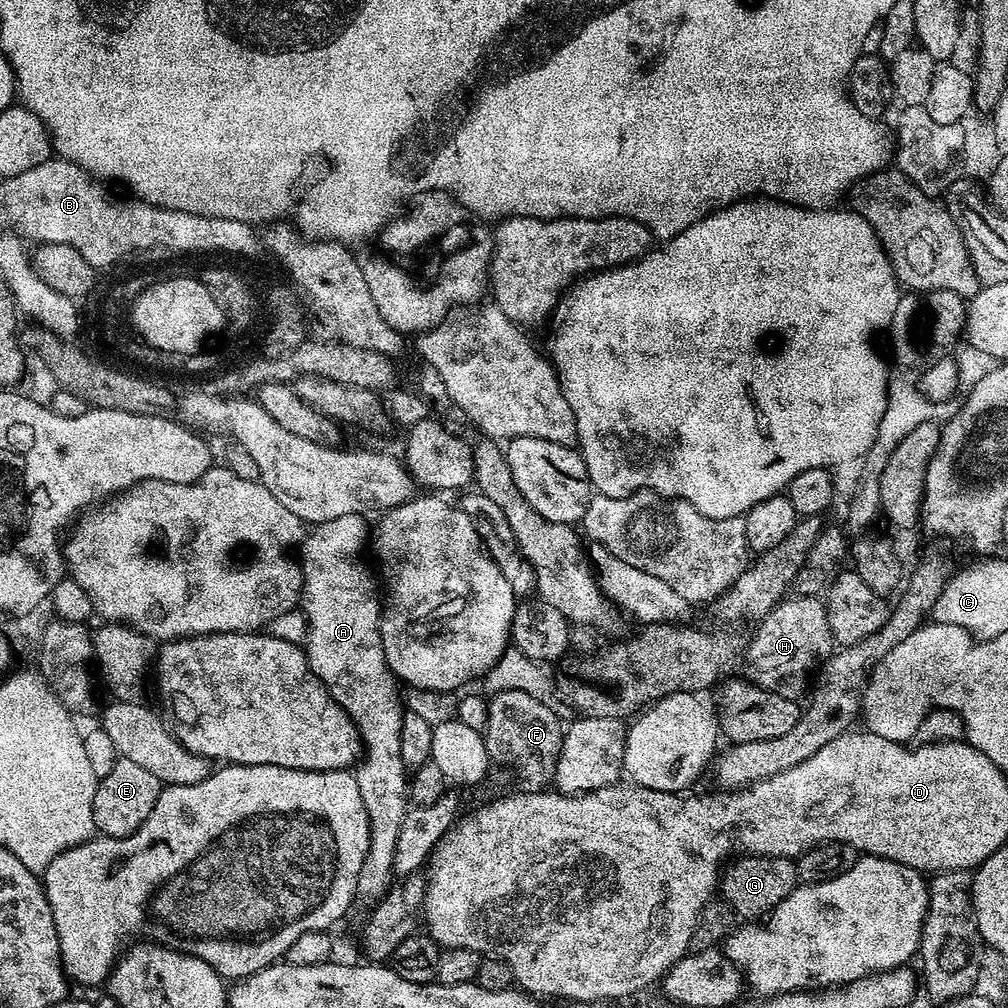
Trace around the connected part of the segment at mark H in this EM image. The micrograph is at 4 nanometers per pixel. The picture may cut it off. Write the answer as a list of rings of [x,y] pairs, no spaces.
[[[789,595],[776,603],[771,610],[755,625],[756,633],[750,636],[743,653],[744,668],[747,679],[753,684],[762,686],[762,690],[770,690],[774,694],[782,694],[782,698],[799,701],[800,695],[807,693],[810,681],[820,665],[828,659],[834,648],[832,631],[828,626],[828,612],[824,609],[824,601],[820,596]]]

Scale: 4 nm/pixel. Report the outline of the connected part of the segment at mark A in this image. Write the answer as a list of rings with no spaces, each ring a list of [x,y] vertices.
[[[346,515],[342,518],[327,520],[315,525],[305,535],[298,548],[300,570],[304,573],[302,593],[302,611],[308,621],[308,632],[302,643],[308,659],[308,669],[328,687],[329,694],[341,704],[356,727],[360,729],[362,741],[362,759],[355,769],[358,790],[366,802],[366,812],[370,818],[370,850],[366,862],[362,864],[362,874],[358,876],[357,893],[361,897],[379,901],[393,887],[394,854],[398,846],[398,832],[402,830],[404,816],[410,807],[410,776],[402,758],[402,724],[406,713],[406,704],[402,699],[401,681],[384,661],[384,651],[380,641],[380,613],[382,611],[382,592],[376,589],[376,580],[372,572],[360,560],[352,560],[364,548],[363,515]]]

